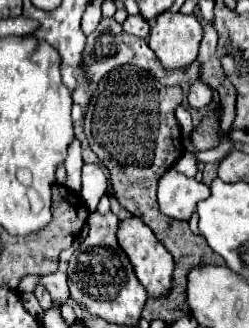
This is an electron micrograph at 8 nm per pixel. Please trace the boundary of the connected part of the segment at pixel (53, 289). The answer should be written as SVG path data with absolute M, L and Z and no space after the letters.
M61 263L59 269L53 275L45 275L41 279L41 283L47 285L49 293L55 297L55 301L59 305L63 305L69 299L69 287L67 287L67 263Z

